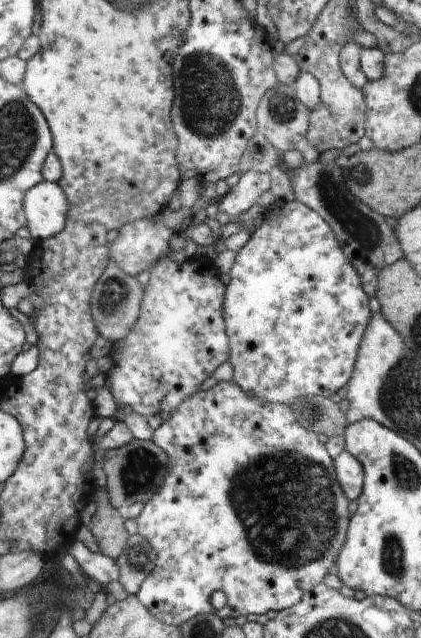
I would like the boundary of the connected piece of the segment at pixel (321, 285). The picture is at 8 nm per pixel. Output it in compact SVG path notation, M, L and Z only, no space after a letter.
M284 202L268 210L264 215L264 222L258 230L249 235L245 245L238 249L237 255L230 269L230 283L226 286L224 297L224 324L229 340L228 362L233 370L232 382L240 387L242 392L253 399L266 403L292 404L298 397L323 396L330 398L331 395L343 389L354 374L354 367L364 333L373 319L369 309L369 298L363 291L362 283L354 267L346 260L342 249L338 246L334 233L330 227L301 202Z

